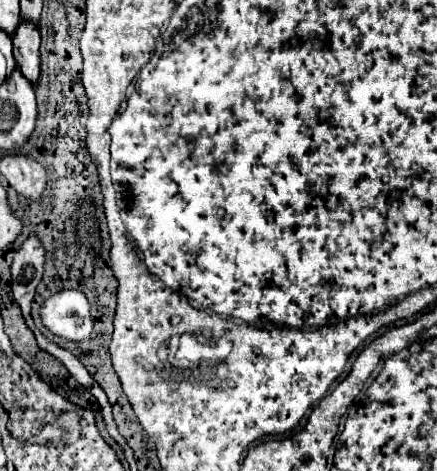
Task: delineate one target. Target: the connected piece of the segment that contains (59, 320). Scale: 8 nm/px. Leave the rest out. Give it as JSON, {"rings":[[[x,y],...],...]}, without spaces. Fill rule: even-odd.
{"rings":[[[75,289],[53,293],[41,305],[39,315],[45,329],[65,341],[83,341],[93,329],[87,297]]]}

